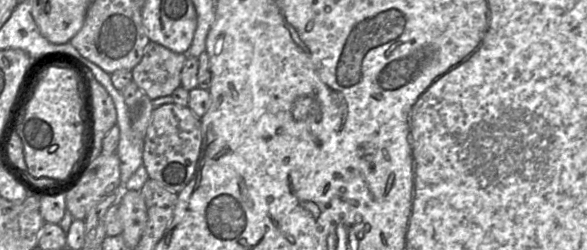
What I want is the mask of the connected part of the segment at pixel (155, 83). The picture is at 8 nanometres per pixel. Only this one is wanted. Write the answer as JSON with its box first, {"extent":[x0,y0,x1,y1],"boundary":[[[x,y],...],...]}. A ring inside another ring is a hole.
{"extent":[131,42,186,99],"boundary":[[[149,42],[141,61],[131,70],[132,81],[151,99],[171,96],[181,86],[181,71],[186,54],[175,53]]]}

